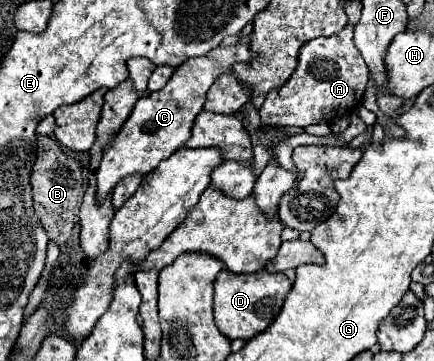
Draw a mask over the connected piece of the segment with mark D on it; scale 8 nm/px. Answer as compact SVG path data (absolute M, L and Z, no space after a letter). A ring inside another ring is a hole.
M229 270L219 272L215 280L215 324L223 336L229 340L249 340L261 330L265 330L279 314L283 300L291 288L291 282L285 274L271 274L267 270L259 270L253 274L233 274Z

